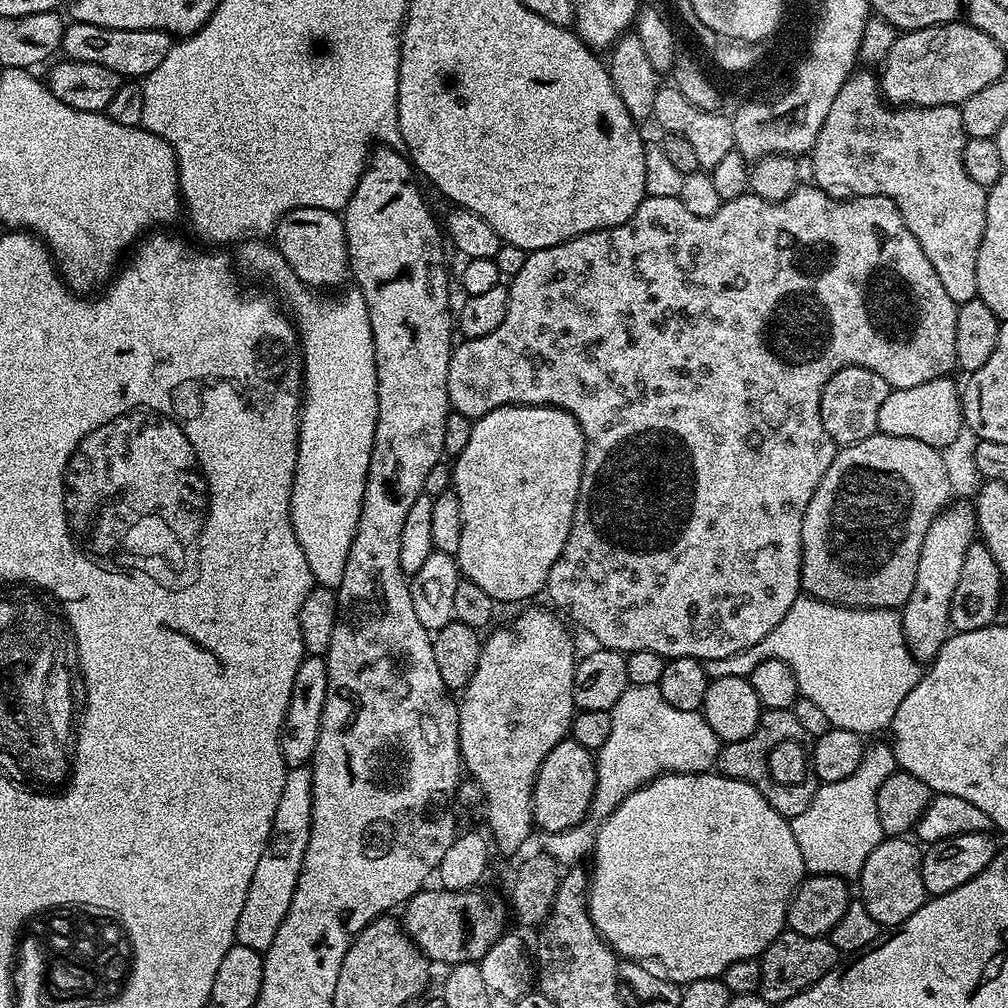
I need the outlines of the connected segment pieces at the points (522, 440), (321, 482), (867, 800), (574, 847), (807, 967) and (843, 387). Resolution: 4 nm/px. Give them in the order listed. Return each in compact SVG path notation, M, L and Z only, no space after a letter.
M507 404L498 410L490 410L490 414L481 416L475 421L470 430L470 439L466 442L466 450L454 457L452 469L452 488L458 494L458 502L462 506L462 543L458 545L455 558L462 573L463 579L475 582L482 586L486 594L497 602L505 600L508 604L516 604L519 600L528 600L545 591L548 575L558 562L562 550L566 546L566 538L570 534L570 526L574 518L574 510L580 493L580 479L582 478L582 466L584 465L584 435L578 426L578 422L566 410L551 408L549 404L534 406L533 404Z
M260 238L245 239L239 245L241 248L238 264L241 269L244 267L248 272L254 272L260 276L269 276L272 279L273 286L284 295L285 301L283 300L283 303L286 305L286 308L286 303L288 303L289 309L287 308L287 311L290 313L290 319L298 333L298 347L302 357L302 407L300 409L300 437L296 443L296 474L292 478L292 497L290 498L292 529L302 546L302 554L306 558L308 568L312 572L313 581L319 587L335 590L339 588L342 582L342 574L346 570L346 558L350 554L350 546L354 542L358 518L364 505L364 491L366 490L366 478L368 477L368 467L370 466L370 454L374 446L374 430L376 429L376 351L374 350L374 338L372 337L372 327L370 326L370 314L364 301L364 295L358 290L351 290L352 292L341 291L339 294L321 294L319 291L306 288L303 282L292 273L290 266L282 258L279 250L271 243L264 243L268 242Z
M869 743L854 774L842 778L842 782L820 784L814 798L810 798L810 806L802 814L791 817L794 842L798 842L802 862L811 875L859 877L874 846L885 839L882 822L878 822L878 790L897 768L891 743Z
M629 686L610 709L610 738L594 753L596 785L588 815L582 822L543 837L542 851L562 866L574 866L591 853L598 830L634 790L670 772L710 772L722 742L700 712L674 710L657 686Z
M785 930L774 938L774 942L770 942L770 946L766 946L758 959L762 970L759 994L766 998L769 1006L778 1006L799 992L805 992L811 984L816 984L827 972L831 972L838 963L838 953L831 939Z
M843 368L826 382L820 399L820 417L824 432L838 446L857 444L877 435L878 410L889 394L886 378L878 378L874 370Z

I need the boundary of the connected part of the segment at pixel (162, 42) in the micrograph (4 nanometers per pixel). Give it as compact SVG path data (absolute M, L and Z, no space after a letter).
M72 22L65 27L59 51L70 60L106 66L122 78L143 78L162 63L173 43L173 37L162 30L114 30L106 26Z

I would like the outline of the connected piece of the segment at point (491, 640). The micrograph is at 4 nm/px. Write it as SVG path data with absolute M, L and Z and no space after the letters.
M532 608L514 617L512 624L505 628L493 627L487 633L488 641L487 638L483 641L477 669L458 700L460 758L467 775L469 772L476 779L484 795L484 816L488 819L487 831L495 851L497 848L500 852L516 852L534 832L532 791L538 766L542 766L542 758L546 758L546 754L550 754L550 750L571 733L572 718L578 711L572 693L578 651L572 645L569 625L555 611L552 612Z

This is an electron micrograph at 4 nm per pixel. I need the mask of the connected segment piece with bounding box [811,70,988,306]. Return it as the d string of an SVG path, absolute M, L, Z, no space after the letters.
M853 71L852 75L848 77L848 81L842 86L842 90L838 90L838 98L834 98L834 102L830 105L830 114L826 114L826 122L822 122L822 130L812 147L811 155L814 164L813 178L815 187L821 188L833 200L851 200L858 196L885 196L890 198L890 202L894 202L894 206L898 206L898 210L902 214L902 222L906 222L910 234L914 234L914 238L918 238L918 246L922 246L923 252L926 253L926 258L930 258L930 266L934 266L934 274L938 274L938 279L941 280L942 286L946 290L946 295L958 306L977 299L978 250L982 246L982 238L986 230L988 189L982 187L978 182L974 182L974 178L970 178L970 174L966 174L964 147L968 137L964 135L962 114L959 107L954 104L943 104L933 108L893 106L885 101L880 91L877 73L875 71L873 73L860 71Z

